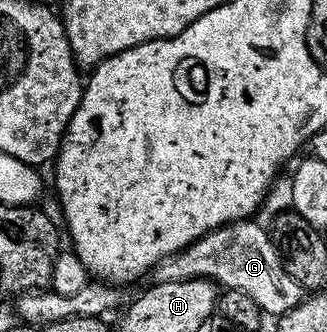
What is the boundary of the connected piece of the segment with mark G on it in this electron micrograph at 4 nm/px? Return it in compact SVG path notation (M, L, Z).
M254 220L231 222L209 231L172 258L164 258L155 267L153 278L155 282L209 278L220 287L245 292L245 296L256 302L267 316L289 312L305 297L303 287L285 272L275 245L271 243L270 233L262 230Z

